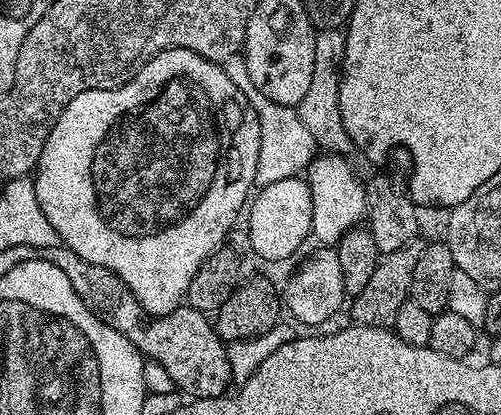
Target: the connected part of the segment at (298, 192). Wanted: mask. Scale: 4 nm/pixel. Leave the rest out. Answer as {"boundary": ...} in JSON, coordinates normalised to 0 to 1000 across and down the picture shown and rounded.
{"boundary":[[[589,424],[519,453],[493,504],[493,559],[519,627],[577,622],[619,569],[625,523],[623,465],[607,429]]]}

